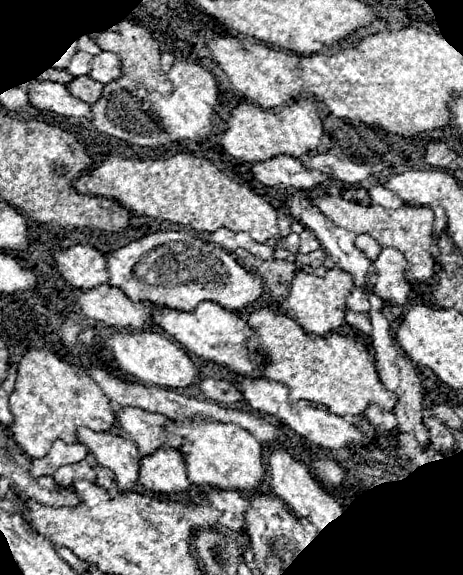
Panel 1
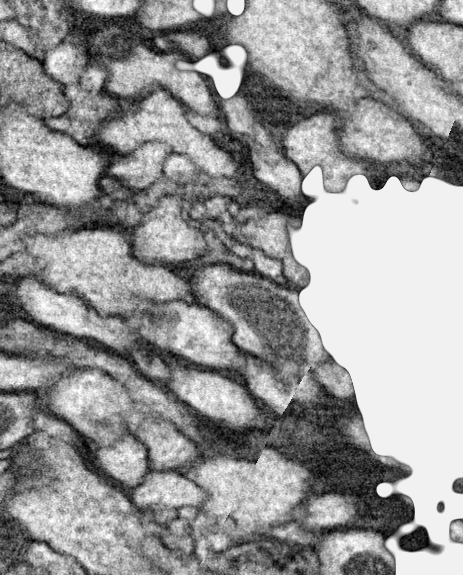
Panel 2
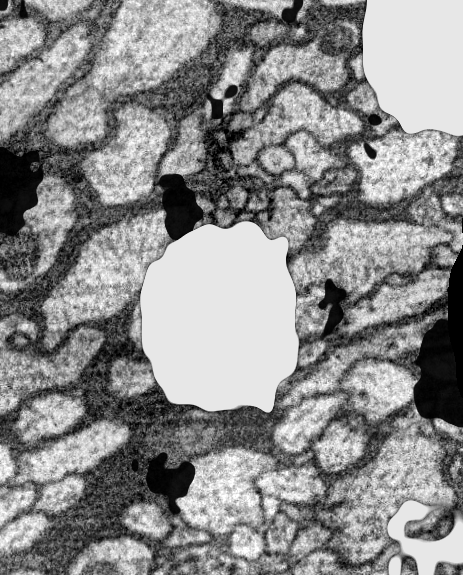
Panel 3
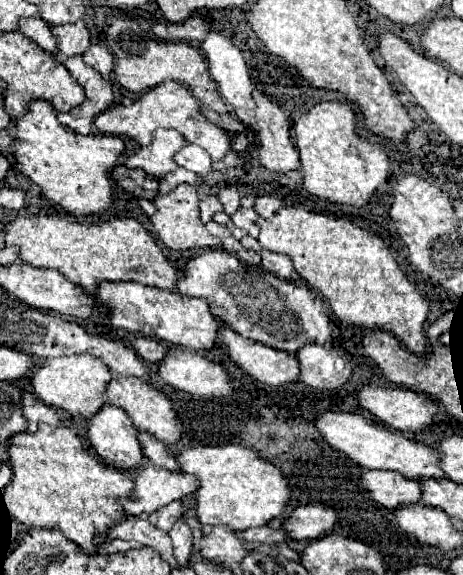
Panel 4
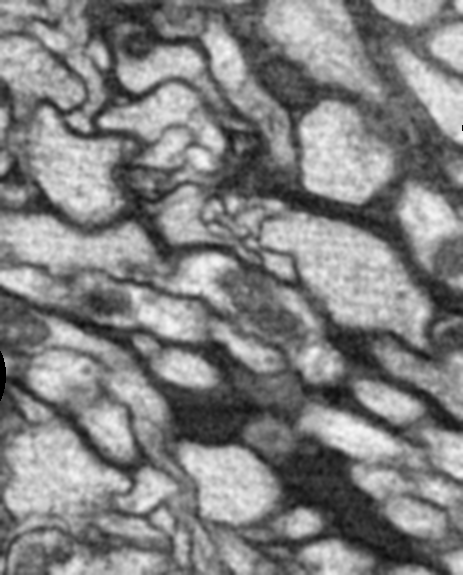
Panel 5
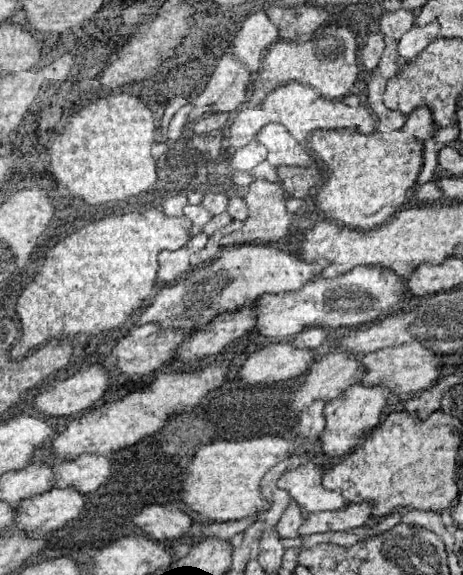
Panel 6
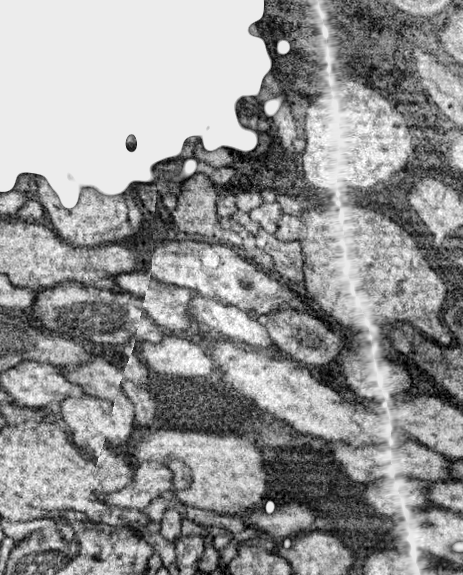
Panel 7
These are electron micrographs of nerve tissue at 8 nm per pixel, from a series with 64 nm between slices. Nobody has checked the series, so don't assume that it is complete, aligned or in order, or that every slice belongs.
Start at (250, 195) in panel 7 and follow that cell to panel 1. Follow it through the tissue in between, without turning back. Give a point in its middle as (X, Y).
(308, 243)

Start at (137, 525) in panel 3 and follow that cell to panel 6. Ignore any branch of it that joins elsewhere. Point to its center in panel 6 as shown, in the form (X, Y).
(160, 522)

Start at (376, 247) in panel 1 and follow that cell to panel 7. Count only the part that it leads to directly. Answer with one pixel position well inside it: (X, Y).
(218, 155)

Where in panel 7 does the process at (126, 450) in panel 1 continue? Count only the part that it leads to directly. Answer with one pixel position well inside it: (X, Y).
(152, 479)

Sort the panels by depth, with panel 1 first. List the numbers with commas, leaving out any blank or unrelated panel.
1, 2, 3, 4, 5, 6, 7

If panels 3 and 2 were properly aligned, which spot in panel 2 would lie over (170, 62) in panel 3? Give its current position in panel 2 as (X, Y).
(288, 70)

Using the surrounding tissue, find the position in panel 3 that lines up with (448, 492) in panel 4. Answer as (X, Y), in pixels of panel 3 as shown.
(14, 492)

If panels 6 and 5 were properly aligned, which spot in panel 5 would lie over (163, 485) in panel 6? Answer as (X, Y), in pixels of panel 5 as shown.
(290, 487)

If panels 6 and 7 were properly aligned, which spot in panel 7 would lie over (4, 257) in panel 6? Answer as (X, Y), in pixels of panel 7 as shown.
(451, 242)

